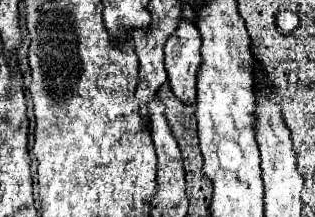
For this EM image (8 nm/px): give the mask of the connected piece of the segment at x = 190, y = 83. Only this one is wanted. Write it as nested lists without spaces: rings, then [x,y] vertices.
[[[181,21],[165,45],[165,69],[173,95],[185,105],[197,101],[197,69],[201,63],[201,33],[195,25]]]

